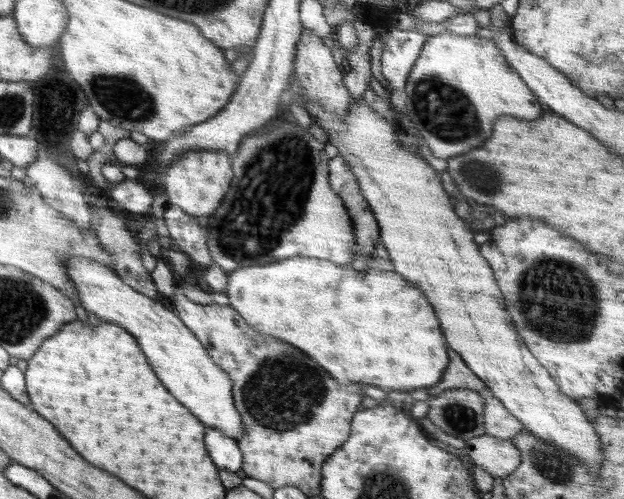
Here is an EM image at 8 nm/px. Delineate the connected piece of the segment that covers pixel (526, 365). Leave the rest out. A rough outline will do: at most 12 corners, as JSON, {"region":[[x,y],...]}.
{"region":[[296,44],[306,109],[394,271],[517,417],[595,476],[598,431],[538,363],[440,175]]}

